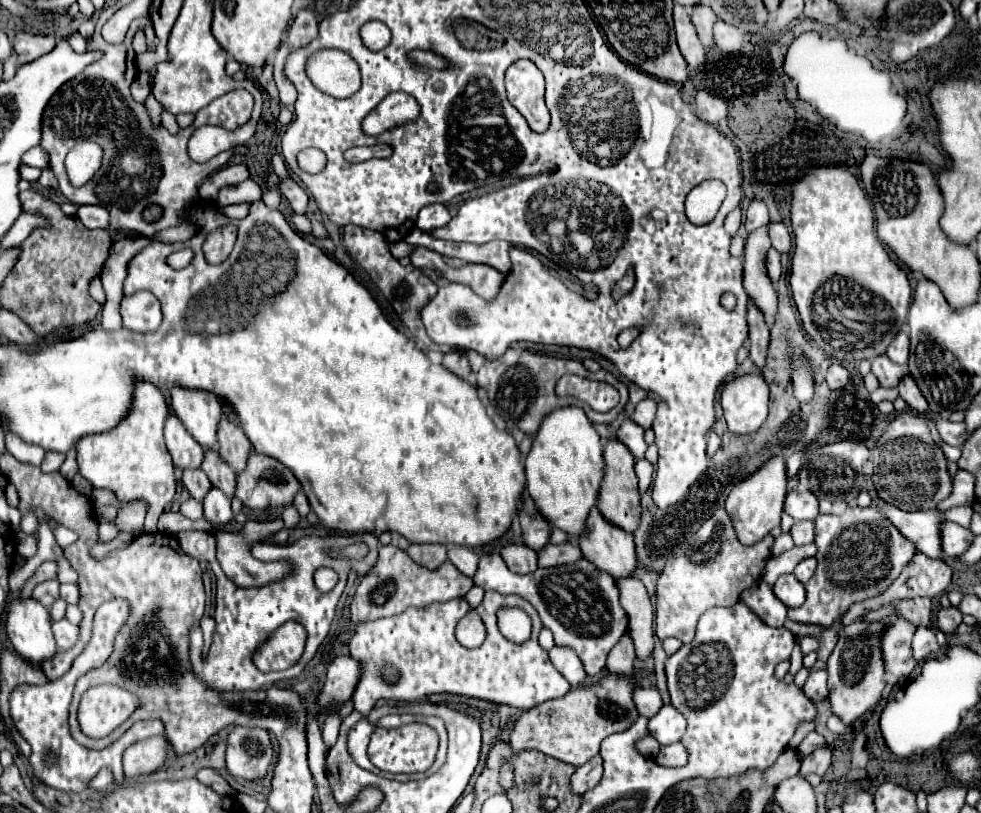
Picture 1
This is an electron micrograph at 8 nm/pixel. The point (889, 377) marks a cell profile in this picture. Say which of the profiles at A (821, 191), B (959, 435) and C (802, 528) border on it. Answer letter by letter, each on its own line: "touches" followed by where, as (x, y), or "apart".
A: touches (877, 356)
B: apart
C: apart

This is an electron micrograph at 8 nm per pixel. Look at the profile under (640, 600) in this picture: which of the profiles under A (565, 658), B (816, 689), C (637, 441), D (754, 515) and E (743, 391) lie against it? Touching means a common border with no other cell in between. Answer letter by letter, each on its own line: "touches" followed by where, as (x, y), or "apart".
A: apart
B: apart
C: apart
D: apart
E: apart

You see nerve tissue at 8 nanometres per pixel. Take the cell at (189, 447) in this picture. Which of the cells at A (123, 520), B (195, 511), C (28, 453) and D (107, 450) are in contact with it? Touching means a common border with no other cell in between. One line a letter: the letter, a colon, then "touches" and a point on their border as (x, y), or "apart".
A: apart
B: apart
C: apart
D: touches (171, 457)

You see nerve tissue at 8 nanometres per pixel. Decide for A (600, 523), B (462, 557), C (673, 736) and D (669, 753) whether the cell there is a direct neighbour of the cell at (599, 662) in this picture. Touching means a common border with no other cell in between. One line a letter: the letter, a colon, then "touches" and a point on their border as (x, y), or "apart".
A: touches (599, 568)
B: touches (477, 565)
C: apart
D: apart

